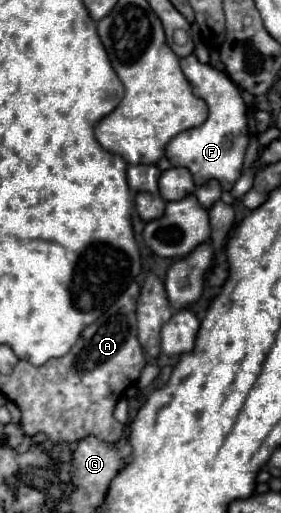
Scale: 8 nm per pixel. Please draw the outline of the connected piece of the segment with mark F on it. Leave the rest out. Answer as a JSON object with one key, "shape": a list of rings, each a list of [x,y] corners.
{"shape":[[[187,55],[181,59],[181,69],[189,83],[193,85],[195,93],[205,99],[209,107],[209,117],[203,125],[187,129],[173,137],[167,145],[167,159],[173,167],[185,167],[191,171],[195,185],[203,185],[209,179],[219,179],[223,191],[231,191],[235,181],[241,175],[245,149],[249,145],[247,137],[247,109],[241,99],[237,85],[217,67],[209,63],[199,63],[195,55]]]}

